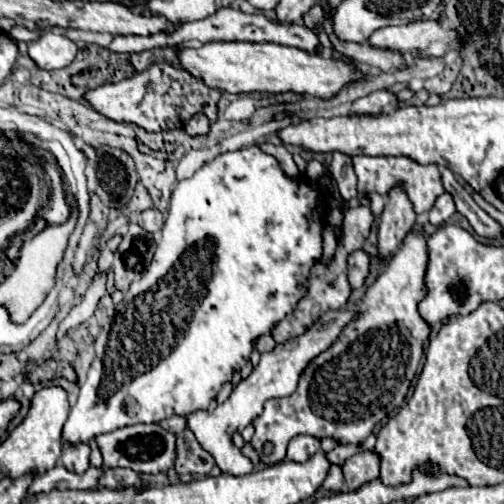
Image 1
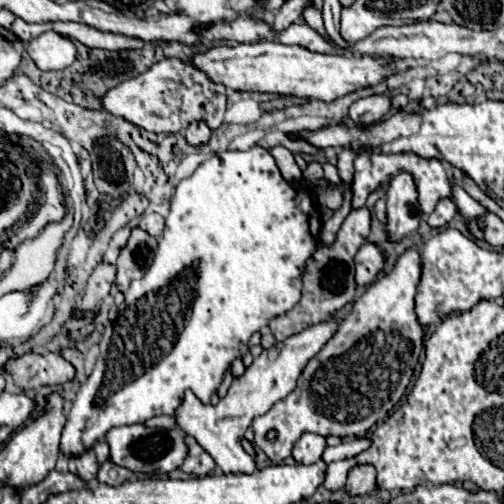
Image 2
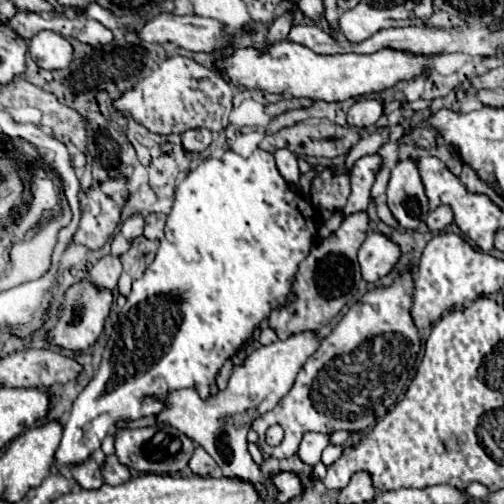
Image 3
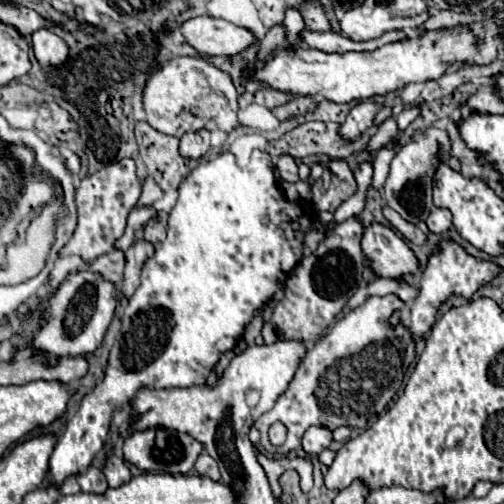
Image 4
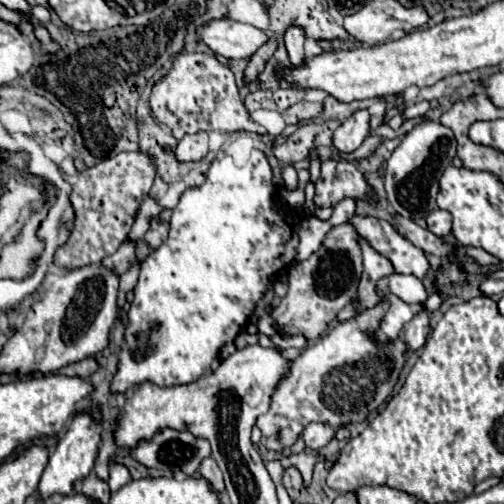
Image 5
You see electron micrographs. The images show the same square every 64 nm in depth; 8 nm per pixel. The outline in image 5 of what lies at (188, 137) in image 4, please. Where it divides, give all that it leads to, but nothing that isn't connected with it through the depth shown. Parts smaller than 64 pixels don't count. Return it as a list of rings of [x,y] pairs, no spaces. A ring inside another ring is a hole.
[[[196,132],[192,136],[184,136],[176,148],[176,158],[180,162],[202,160],[206,154],[208,154],[208,134],[206,132]]]

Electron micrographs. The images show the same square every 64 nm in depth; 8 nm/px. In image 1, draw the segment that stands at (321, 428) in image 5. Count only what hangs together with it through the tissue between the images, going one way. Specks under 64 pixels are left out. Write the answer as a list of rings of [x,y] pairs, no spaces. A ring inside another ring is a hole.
[[[296,436],[290,444],[288,444],[288,460],[294,462],[306,462],[310,460],[316,452],[320,452],[320,440],[314,436]]]

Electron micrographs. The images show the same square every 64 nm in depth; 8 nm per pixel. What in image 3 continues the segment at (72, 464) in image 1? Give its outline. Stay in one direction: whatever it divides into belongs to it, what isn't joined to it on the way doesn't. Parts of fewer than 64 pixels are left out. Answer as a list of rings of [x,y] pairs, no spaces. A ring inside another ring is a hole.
[[[88,458],[88,460],[86,460],[84,464],[80,464],[80,466],[72,466],[70,472],[72,472],[74,480],[76,480],[84,490],[98,490],[98,488],[104,484],[100,466],[96,464],[94,458]]]

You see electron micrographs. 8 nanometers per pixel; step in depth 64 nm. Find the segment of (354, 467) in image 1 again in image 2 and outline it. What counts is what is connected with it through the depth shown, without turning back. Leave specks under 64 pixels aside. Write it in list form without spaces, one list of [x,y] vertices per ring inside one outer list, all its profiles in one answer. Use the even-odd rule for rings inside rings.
[[[356,466],[348,474],[346,492],[350,496],[366,496],[376,490],[376,470],[372,466]]]

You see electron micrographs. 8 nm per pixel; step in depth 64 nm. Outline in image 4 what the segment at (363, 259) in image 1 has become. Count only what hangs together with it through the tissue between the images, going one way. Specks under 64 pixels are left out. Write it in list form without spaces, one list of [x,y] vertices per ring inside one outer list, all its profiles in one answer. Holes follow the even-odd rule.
[[[372,222],[364,228],[362,234],[362,250],[364,256],[372,260],[372,268],[376,268],[376,276],[406,276],[416,274],[420,262],[412,248],[394,234],[390,226],[380,222]]]

